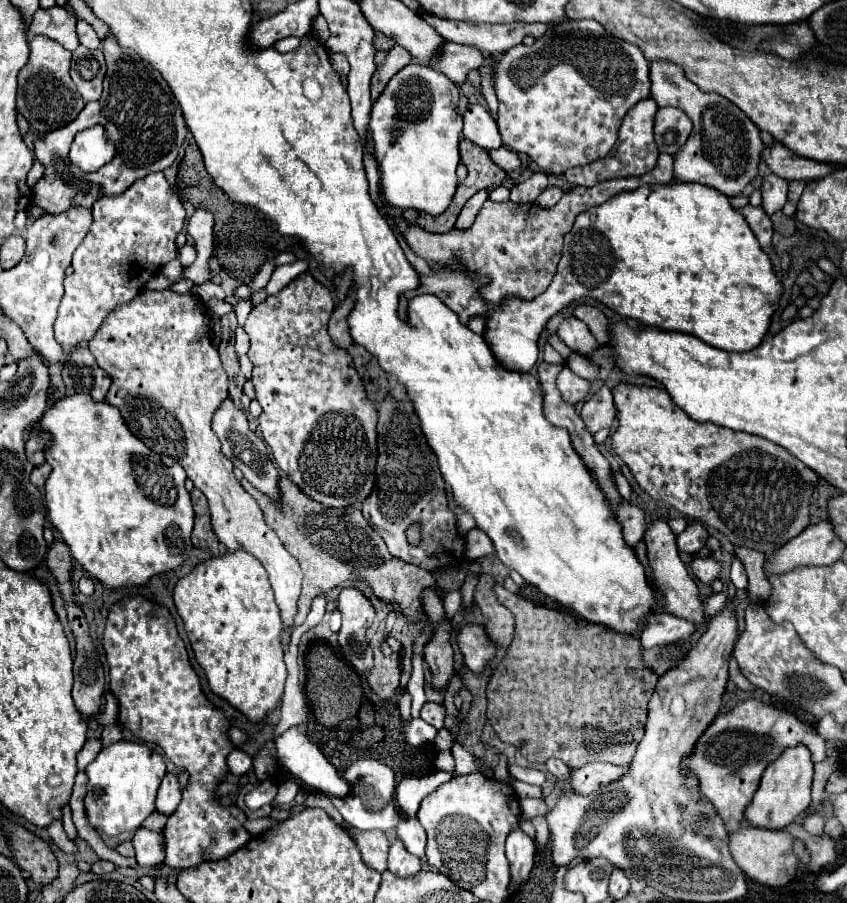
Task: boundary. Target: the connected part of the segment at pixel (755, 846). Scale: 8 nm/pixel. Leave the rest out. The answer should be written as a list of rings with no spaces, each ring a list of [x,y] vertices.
[[[744,826],[736,832],[728,832],[728,844],[730,854],[736,860],[736,864],[750,876],[752,880],[766,884],[766,886],[786,886],[794,876],[796,856],[792,852],[792,836],[786,832],[768,832],[764,828],[752,828]]]

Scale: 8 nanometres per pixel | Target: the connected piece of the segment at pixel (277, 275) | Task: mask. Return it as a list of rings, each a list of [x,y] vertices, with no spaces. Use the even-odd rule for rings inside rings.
[[[298,260],[290,264],[278,266],[268,284],[265,291],[268,295],[278,294],[284,287],[286,287],[294,278],[306,272],[308,269],[308,262],[306,260]]]

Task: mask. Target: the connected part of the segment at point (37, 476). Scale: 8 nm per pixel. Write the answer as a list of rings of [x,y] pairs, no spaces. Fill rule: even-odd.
[[[42,464],[42,466],[38,466],[38,468],[34,468],[32,470],[32,474],[30,474],[30,480],[32,480],[32,484],[36,486],[36,488],[44,488],[44,482],[46,482],[46,478],[48,478],[48,474],[50,474],[50,466],[48,464]]]

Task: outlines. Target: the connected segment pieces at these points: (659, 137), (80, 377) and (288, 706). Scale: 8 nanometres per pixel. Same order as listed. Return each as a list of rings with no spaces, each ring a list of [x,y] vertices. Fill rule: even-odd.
[[[660,108],[656,112],[654,138],[660,152],[676,154],[692,132],[690,118],[678,108]]]
[[[76,348],[66,364],[62,364],[62,380],[68,392],[84,392],[94,400],[104,400],[112,384],[112,378],[98,368],[94,356],[88,348]]]
[[[298,640],[294,644],[294,648],[292,648],[292,642],[290,642],[290,648],[284,654],[286,668],[288,668],[288,678],[286,678],[286,688],[284,688],[284,694],[282,694],[282,706],[280,706],[282,718],[276,726],[276,736],[282,734],[288,726],[296,726],[300,722],[306,722],[308,714],[310,714],[304,692],[298,686],[298,660],[296,660],[298,652],[296,652],[296,646],[298,646]]]

